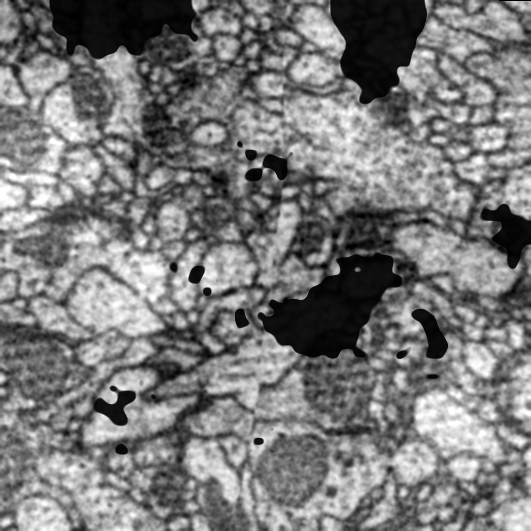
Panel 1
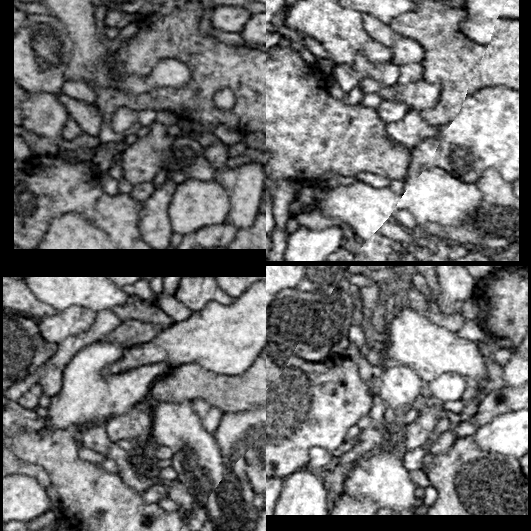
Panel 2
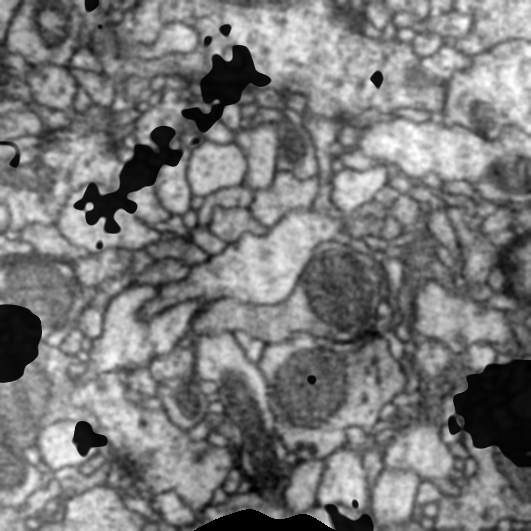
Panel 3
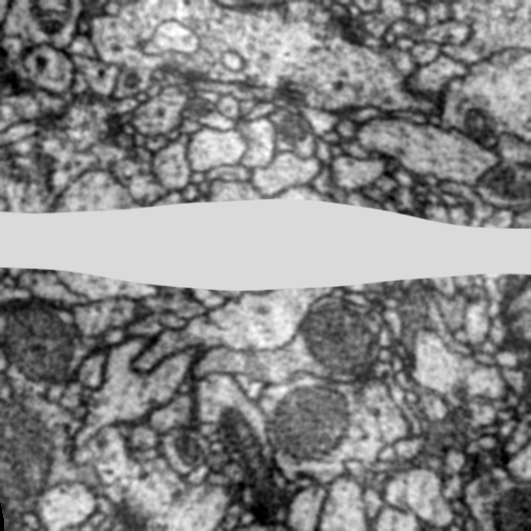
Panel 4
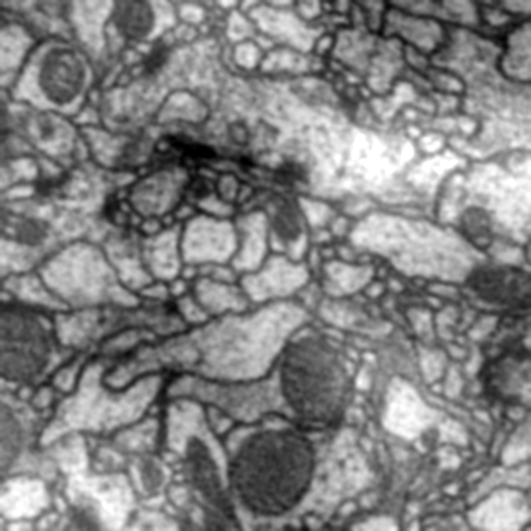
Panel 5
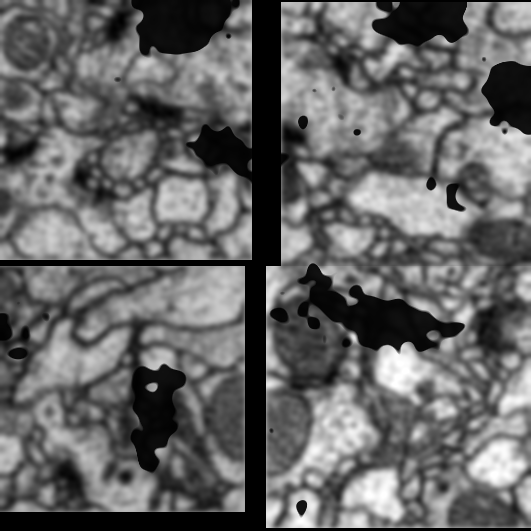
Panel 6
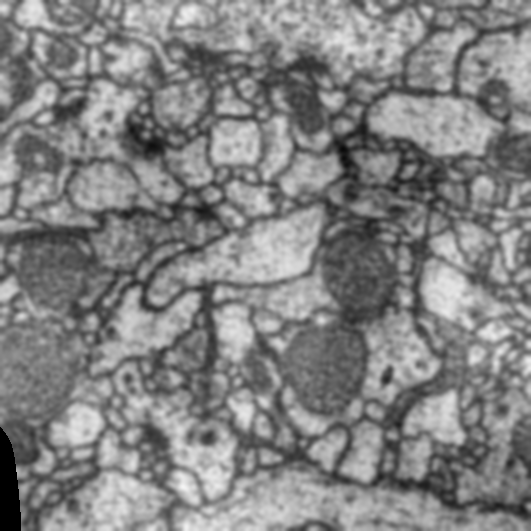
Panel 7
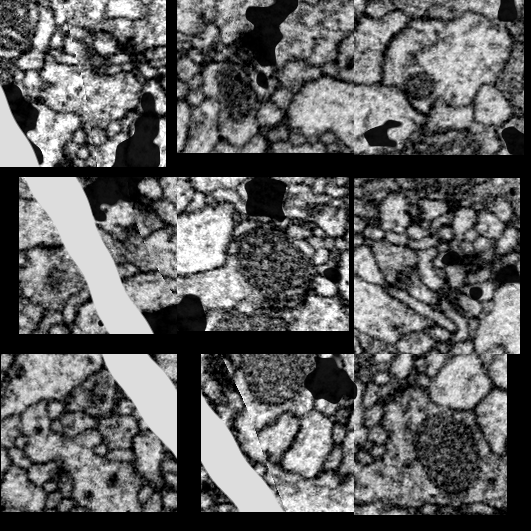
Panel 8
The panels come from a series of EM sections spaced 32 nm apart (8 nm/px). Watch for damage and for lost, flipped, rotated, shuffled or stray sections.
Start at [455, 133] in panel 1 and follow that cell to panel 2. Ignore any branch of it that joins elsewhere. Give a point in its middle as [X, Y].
[419, 95]

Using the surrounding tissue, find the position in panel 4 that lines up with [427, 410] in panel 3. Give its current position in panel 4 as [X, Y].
[427, 459]

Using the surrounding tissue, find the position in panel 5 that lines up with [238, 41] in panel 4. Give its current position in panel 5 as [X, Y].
[247, 112]

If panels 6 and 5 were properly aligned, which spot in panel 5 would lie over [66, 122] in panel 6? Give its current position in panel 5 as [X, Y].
[97, 156]

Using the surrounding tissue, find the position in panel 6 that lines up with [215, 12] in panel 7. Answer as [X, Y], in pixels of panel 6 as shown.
[171, 66]

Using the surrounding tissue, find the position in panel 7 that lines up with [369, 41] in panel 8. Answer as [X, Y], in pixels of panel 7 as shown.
[439, 50]

